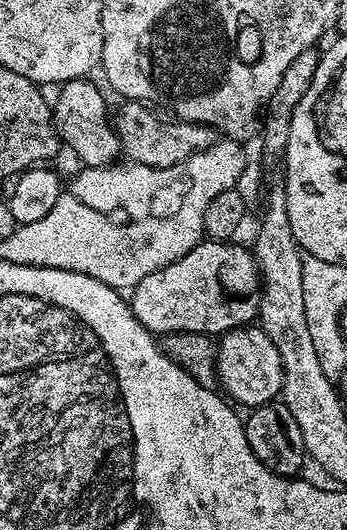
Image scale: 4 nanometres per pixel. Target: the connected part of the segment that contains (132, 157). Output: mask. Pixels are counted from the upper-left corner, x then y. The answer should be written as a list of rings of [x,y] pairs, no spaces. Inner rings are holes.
[[[125,101],[122,104],[115,111],[111,122],[117,130],[117,139],[121,143],[124,158],[130,163],[148,167],[174,167],[214,142],[214,128],[206,127],[204,123],[186,123],[173,117],[160,119],[153,112],[156,110],[150,109],[141,101]]]

